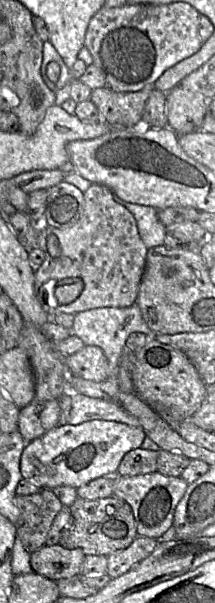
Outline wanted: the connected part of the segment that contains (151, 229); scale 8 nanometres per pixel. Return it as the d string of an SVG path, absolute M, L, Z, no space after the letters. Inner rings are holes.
M112 192L112 197L132 213L137 223L139 235L147 249L164 244L167 233L166 228L159 220L157 209L126 202L114 192Z

